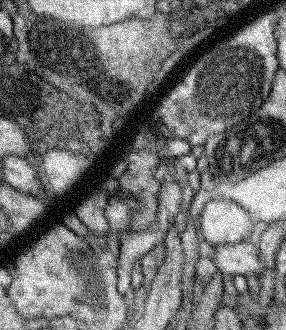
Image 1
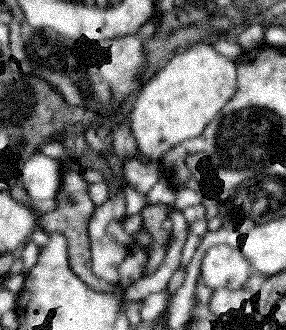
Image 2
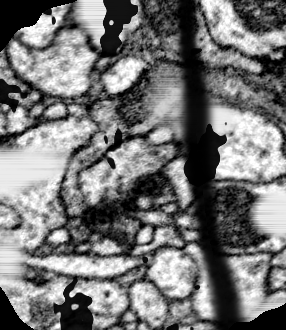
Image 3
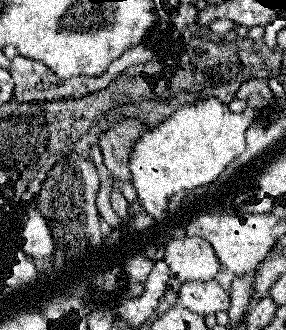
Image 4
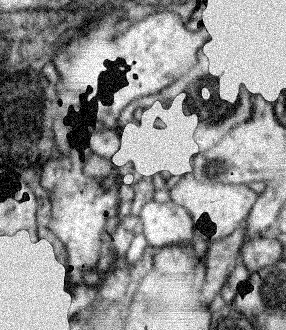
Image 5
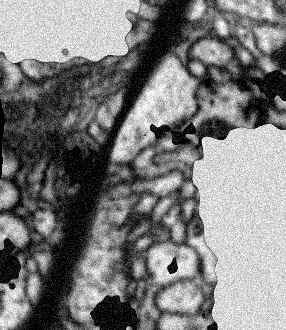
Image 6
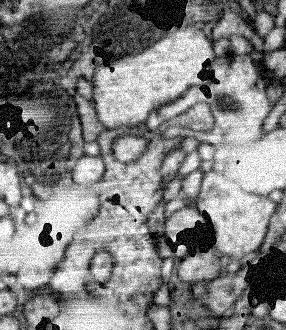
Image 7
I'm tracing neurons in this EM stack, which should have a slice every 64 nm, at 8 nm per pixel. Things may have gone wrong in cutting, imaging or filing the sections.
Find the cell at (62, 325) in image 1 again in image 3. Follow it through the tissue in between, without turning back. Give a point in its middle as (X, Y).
(2, 216)

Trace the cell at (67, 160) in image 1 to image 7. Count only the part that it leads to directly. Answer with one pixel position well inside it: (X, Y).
(6, 181)

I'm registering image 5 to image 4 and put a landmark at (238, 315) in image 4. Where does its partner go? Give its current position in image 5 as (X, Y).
(216, 280)

